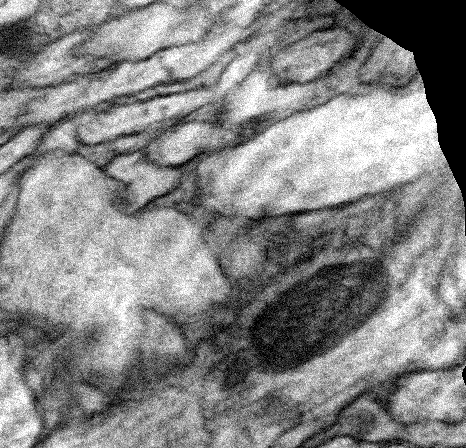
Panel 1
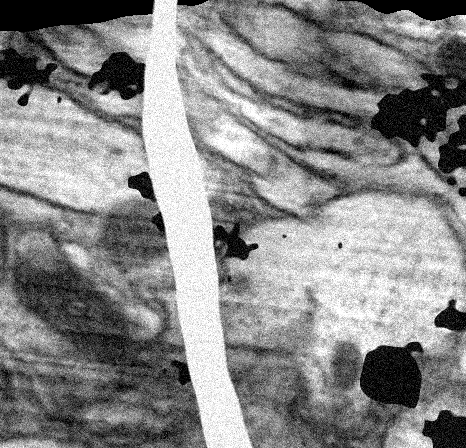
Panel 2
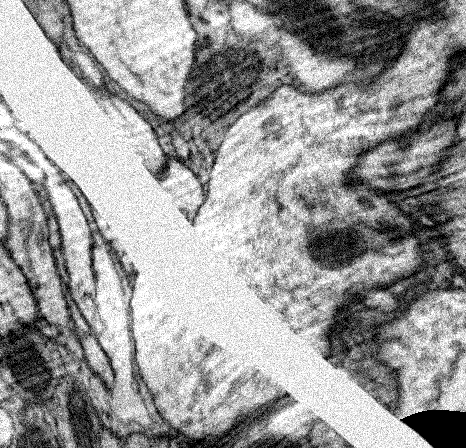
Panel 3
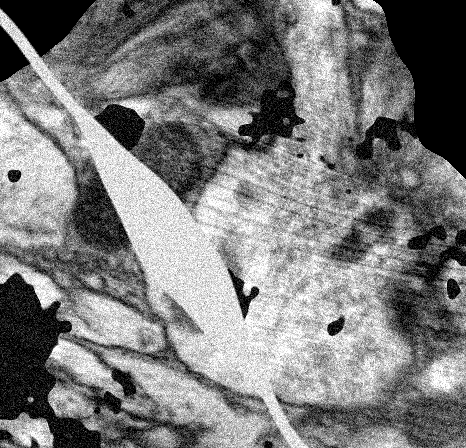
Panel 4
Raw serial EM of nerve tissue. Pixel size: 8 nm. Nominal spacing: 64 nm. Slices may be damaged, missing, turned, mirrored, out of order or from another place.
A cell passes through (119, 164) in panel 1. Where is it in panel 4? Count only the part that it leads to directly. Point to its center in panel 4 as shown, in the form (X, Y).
(105, 321)

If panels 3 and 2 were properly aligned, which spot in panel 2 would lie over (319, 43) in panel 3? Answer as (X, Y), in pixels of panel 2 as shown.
(109, 318)

